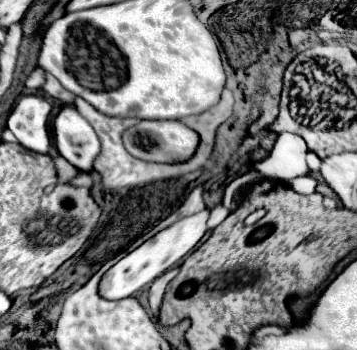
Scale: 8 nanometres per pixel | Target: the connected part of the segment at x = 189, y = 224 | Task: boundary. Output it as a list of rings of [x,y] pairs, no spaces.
[[[205,209],[205,211],[197,213],[197,215],[179,219],[177,223],[173,223],[171,227],[159,231],[153,239],[145,241],[141,247],[131,251],[127,257],[123,257],[117,265],[113,265],[105,273],[105,277],[101,279],[101,295],[105,299],[127,299],[127,297],[135,295],[137,291],[149,287],[165,271],[177,267],[185,257],[189,257],[189,253],[193,253],[199,247],[205,233],[209,231],[207,217],[209,217],[209,211]]]

